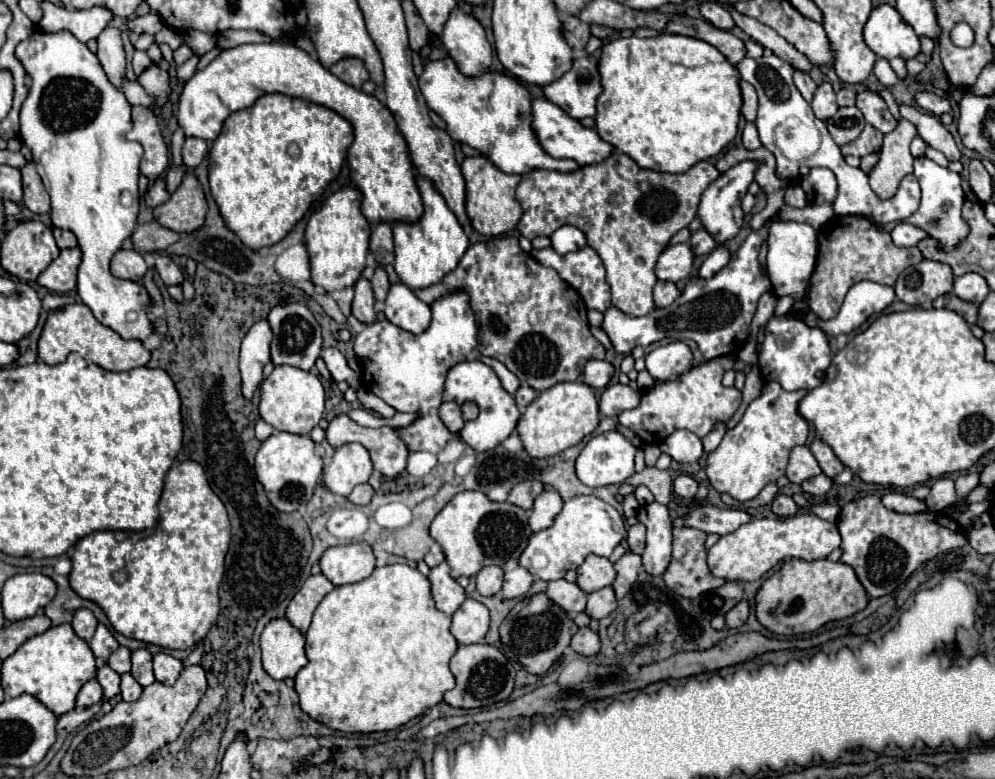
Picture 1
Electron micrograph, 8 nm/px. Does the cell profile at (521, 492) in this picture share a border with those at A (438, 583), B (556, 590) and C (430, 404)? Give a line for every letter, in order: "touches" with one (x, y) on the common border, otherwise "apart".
A: apart
B: apart
C: apart

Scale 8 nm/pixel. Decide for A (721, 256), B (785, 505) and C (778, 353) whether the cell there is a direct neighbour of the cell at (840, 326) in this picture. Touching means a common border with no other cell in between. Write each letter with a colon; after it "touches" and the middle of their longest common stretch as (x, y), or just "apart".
A: apart
B: apart
C: touches (815, 327)

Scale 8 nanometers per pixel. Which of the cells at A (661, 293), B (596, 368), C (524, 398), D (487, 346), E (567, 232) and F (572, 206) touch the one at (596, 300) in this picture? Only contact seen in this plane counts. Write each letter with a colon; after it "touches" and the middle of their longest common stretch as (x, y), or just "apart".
A: apart
B: apart
C: apart
D: touches (560, 278)
E: touches (566, 252)
F: touches (605, 272)

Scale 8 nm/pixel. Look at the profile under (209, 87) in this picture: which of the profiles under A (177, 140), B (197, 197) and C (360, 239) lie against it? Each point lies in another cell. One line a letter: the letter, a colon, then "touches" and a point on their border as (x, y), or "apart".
A: touches (182, 129)
B: apart
C: touches (360, 204)

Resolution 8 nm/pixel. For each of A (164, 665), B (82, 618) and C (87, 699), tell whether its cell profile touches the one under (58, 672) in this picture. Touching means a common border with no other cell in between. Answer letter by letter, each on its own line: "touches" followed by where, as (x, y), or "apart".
A: apart
B: touches (76, 633)
C: touches (80, 688)

